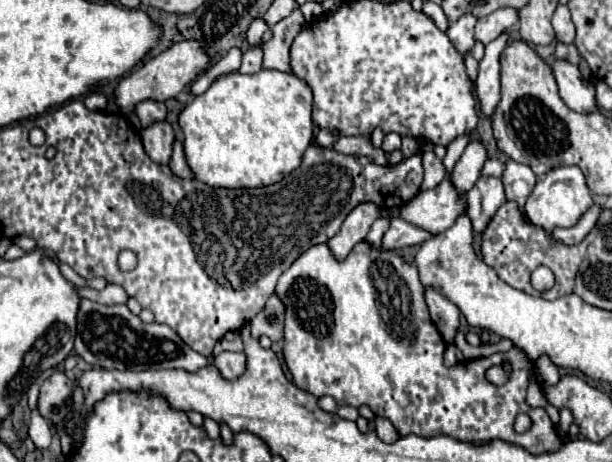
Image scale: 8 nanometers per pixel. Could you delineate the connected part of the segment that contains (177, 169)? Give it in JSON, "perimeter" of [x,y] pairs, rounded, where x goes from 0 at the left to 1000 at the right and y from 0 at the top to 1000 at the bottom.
{"perimeter":[[[289,303],[286,307],[286,316],[283,316],[283,342],[279,342],[279,351],[276,351],[276,364],[283,368],[283,377],[289,377],[292,385],[315,385],[315,372],[309,368],[309,359],[306,359],[306,351],[302,351],[302,333],[299,333],[299,316],[296,316],[296,307]]]}

